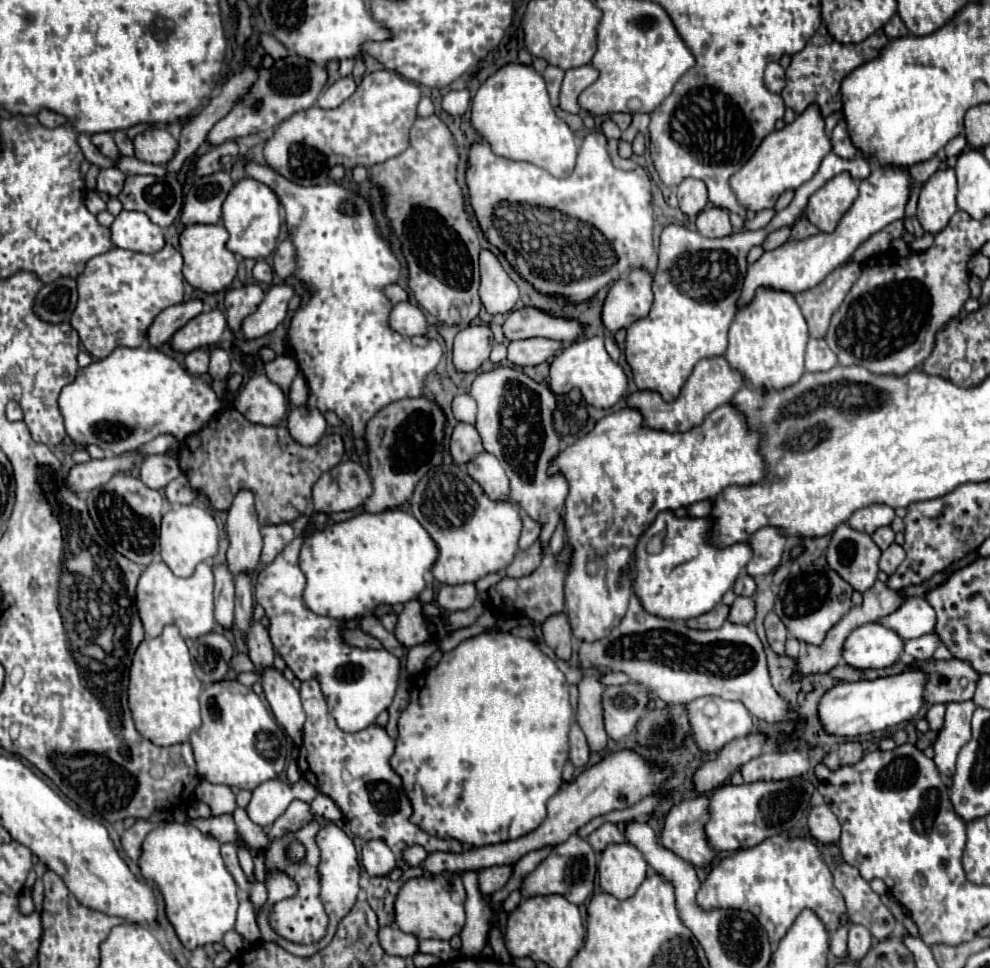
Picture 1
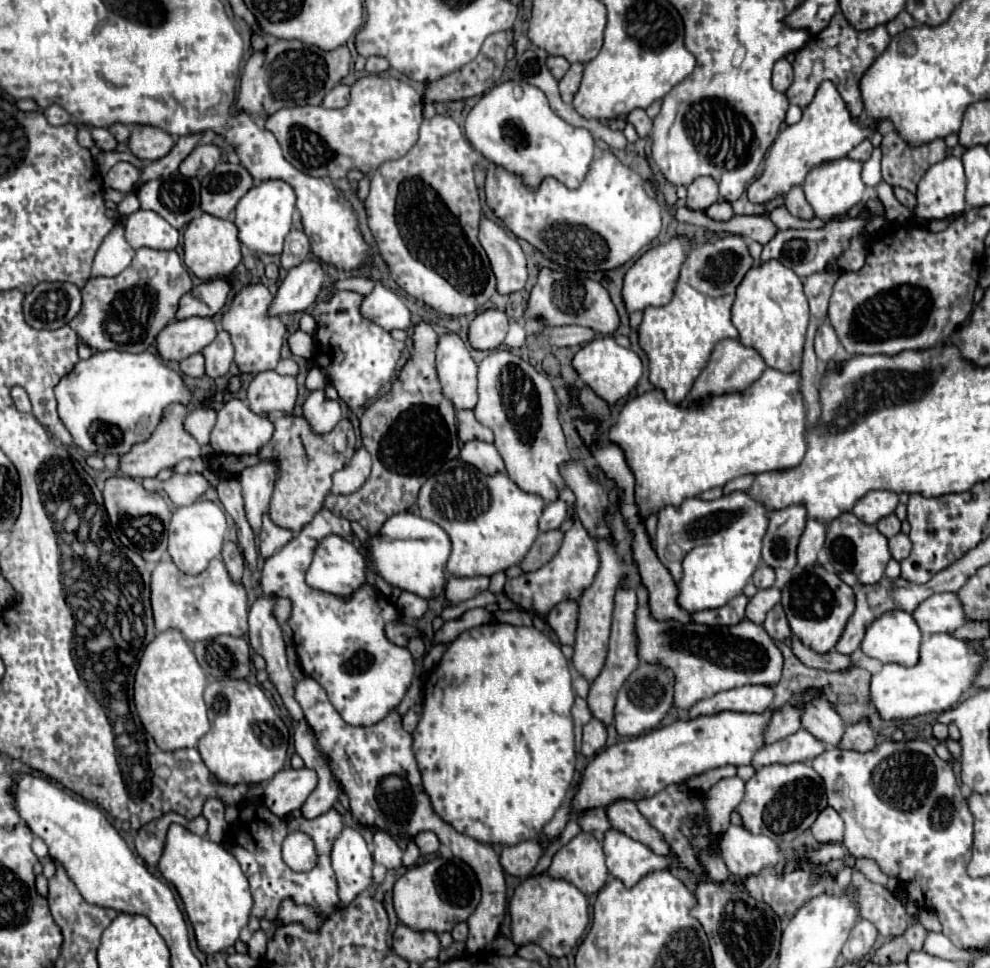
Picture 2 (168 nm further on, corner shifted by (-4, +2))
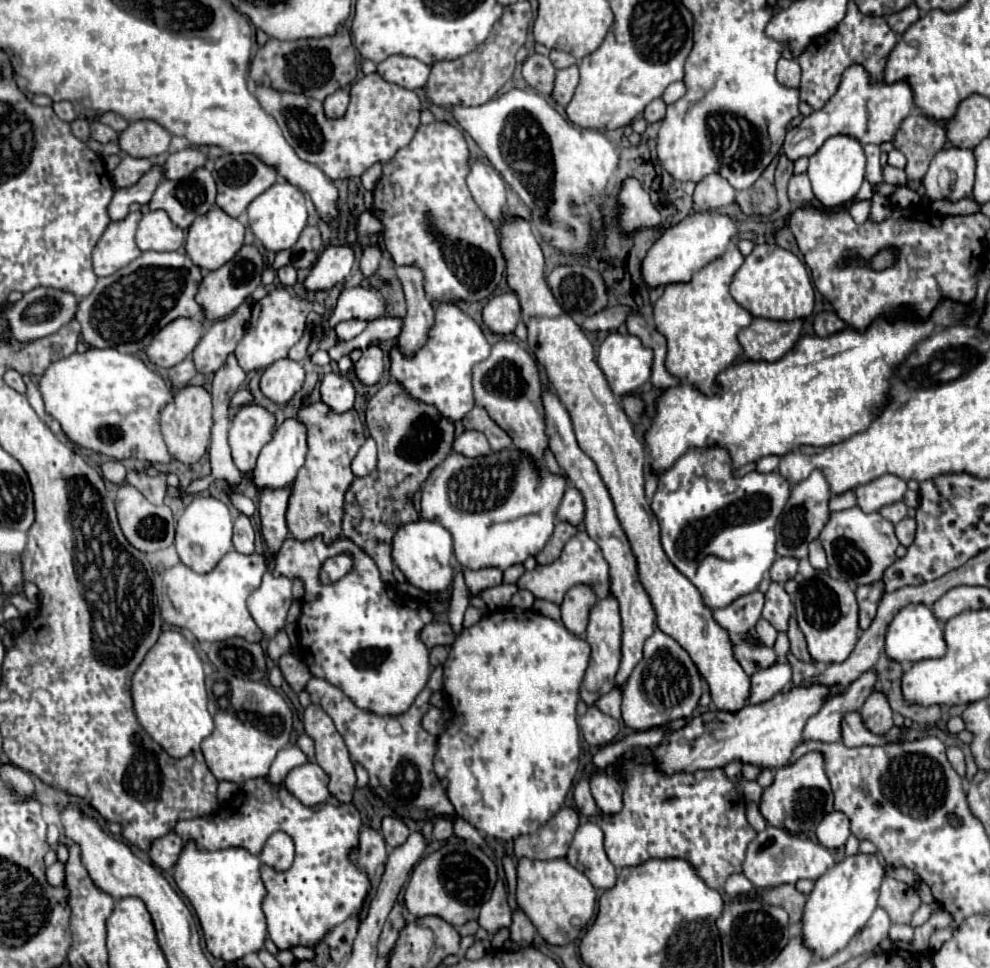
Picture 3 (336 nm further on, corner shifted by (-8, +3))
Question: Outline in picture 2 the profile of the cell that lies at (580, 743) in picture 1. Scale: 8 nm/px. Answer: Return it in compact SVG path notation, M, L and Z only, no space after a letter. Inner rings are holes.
M591 719L585 727L583 727L583 745L581 745L581 753L585 757L593 757L607 741L607 727L599 721L599 719Z

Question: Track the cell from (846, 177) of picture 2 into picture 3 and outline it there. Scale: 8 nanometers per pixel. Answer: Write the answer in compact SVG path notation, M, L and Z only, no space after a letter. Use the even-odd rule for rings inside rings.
M833 136L833 138L829 138L817 150L817 154L813 154L809 158L807 176L811 180L813 194L821 202L823 208L831 210L831 208L839 208L839 206L851 202L855 198L855 194L859 192L863 180L865 180L863 146L855 138L849 138L849 136Z

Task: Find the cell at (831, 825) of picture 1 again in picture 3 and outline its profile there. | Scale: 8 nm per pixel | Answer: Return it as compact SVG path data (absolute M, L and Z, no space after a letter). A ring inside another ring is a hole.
M831 812L819 822L815 834L825 848L841 848L851 834L849 818L843 812Z

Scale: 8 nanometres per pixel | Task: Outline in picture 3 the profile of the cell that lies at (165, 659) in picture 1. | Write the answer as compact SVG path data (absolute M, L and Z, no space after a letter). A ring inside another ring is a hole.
M179 630L161 632L143 664L133 674L133 706L145 732L173 758L183 758L197 750L203 738L213 732L213 718L207 710L207 690L203 662L191 642Z

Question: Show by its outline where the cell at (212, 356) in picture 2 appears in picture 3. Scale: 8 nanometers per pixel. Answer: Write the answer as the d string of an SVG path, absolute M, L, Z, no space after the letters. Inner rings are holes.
M243 302L231 316L215 322L205 332L205 336L193 350L193 362L201 374L215 374L227 362L227 356L235 352L239 340L247 330L249 314L251 304Z

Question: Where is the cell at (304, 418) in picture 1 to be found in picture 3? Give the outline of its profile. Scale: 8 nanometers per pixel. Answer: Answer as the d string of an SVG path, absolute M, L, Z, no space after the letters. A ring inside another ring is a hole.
M331 372L321 382L321 402L327 404L335 414L343 414L353 408L355 388L347 376Z

